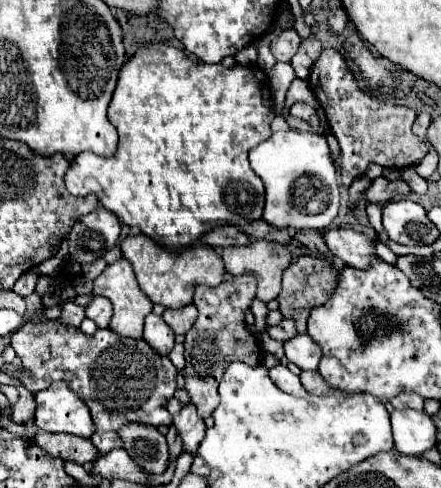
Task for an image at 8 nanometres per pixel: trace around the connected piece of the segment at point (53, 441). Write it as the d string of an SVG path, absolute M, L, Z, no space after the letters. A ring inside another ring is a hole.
M37 433L35 443L53 457L61 457L63 461L77 461L79 465L89 465L99 457L97 447L83 437L69 433Z

